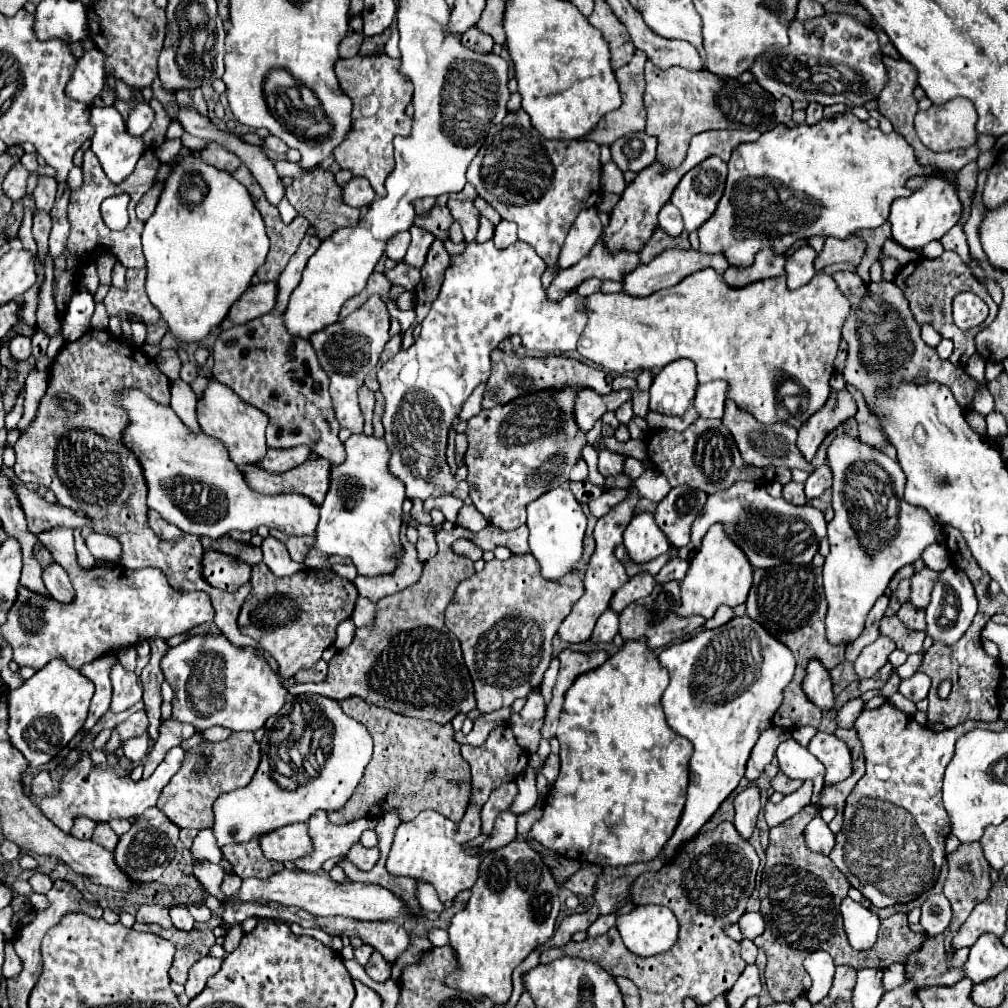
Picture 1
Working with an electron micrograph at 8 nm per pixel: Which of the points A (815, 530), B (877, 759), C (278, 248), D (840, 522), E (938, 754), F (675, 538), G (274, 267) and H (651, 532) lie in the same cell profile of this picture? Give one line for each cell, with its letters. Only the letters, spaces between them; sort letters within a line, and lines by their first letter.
A
B E
C G
D
F
H

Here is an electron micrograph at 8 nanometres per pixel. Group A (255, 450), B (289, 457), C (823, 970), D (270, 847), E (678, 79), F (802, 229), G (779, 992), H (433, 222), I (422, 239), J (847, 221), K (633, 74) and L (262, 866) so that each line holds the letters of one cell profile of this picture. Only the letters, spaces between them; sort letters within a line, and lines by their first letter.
A
B
C
D
E
F J
G
H
I
K
L

